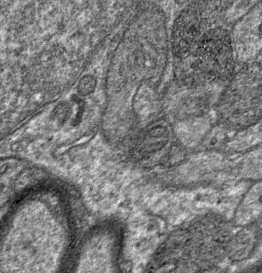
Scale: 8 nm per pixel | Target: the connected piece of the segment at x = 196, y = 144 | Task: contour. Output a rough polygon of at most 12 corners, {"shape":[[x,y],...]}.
{"shape":[[208,115],[172,122],[175,140],[198,150],[211,128]]}

